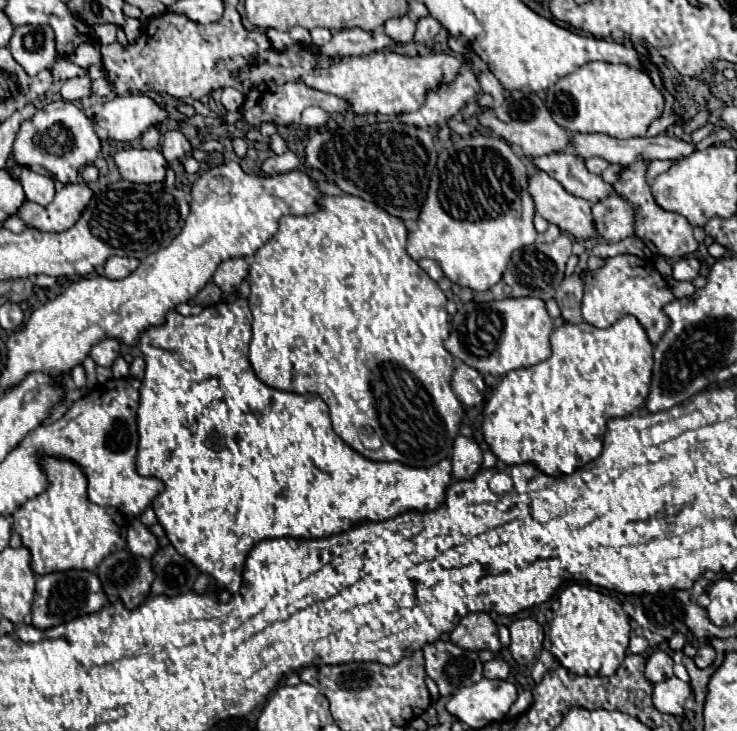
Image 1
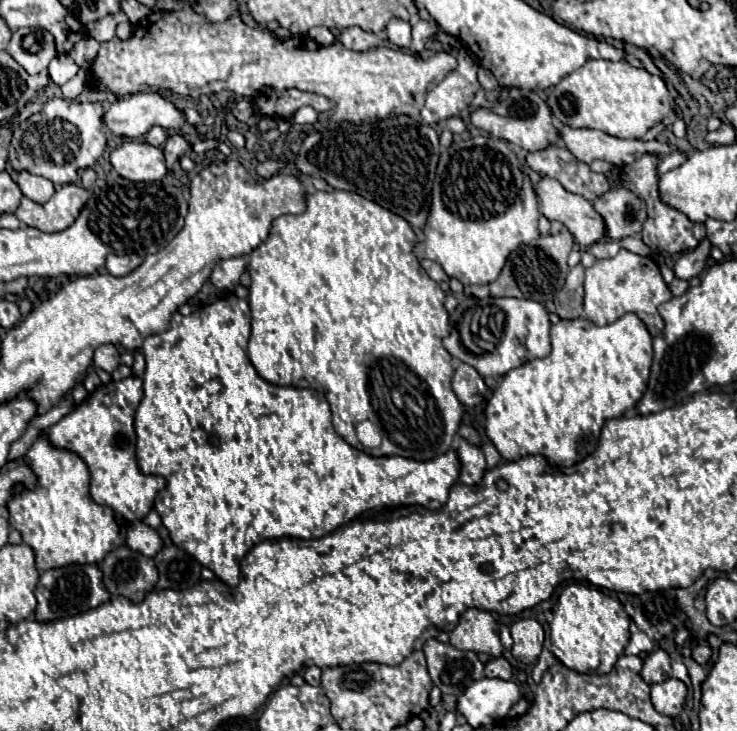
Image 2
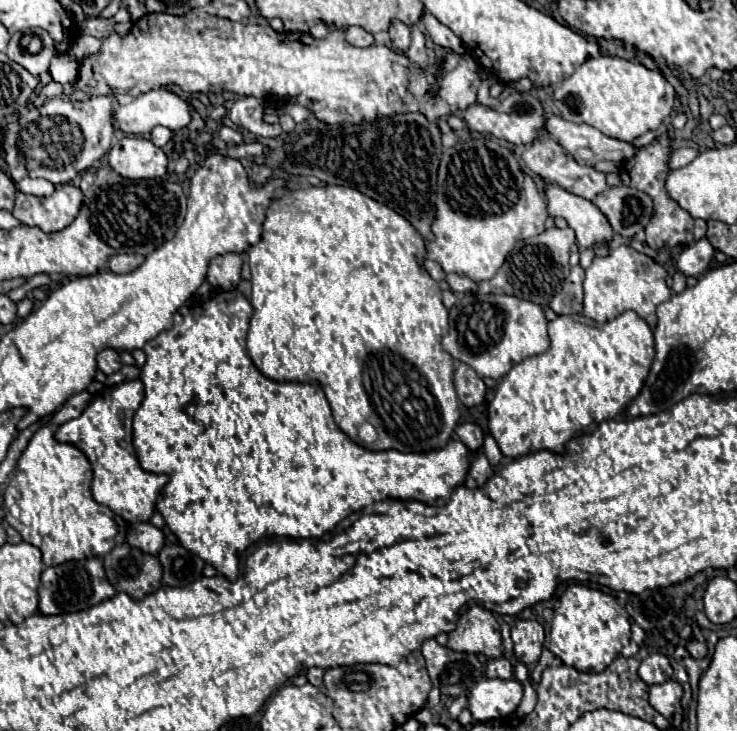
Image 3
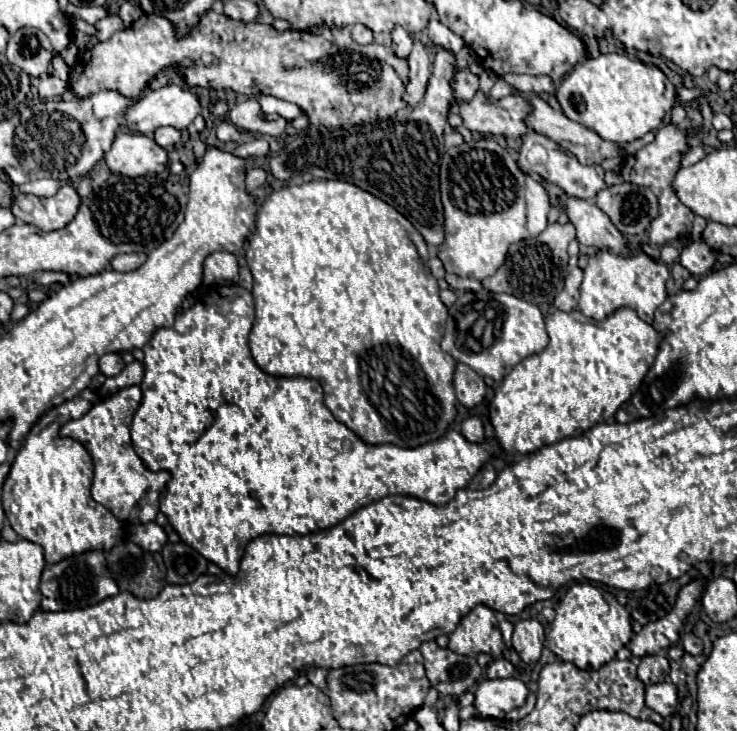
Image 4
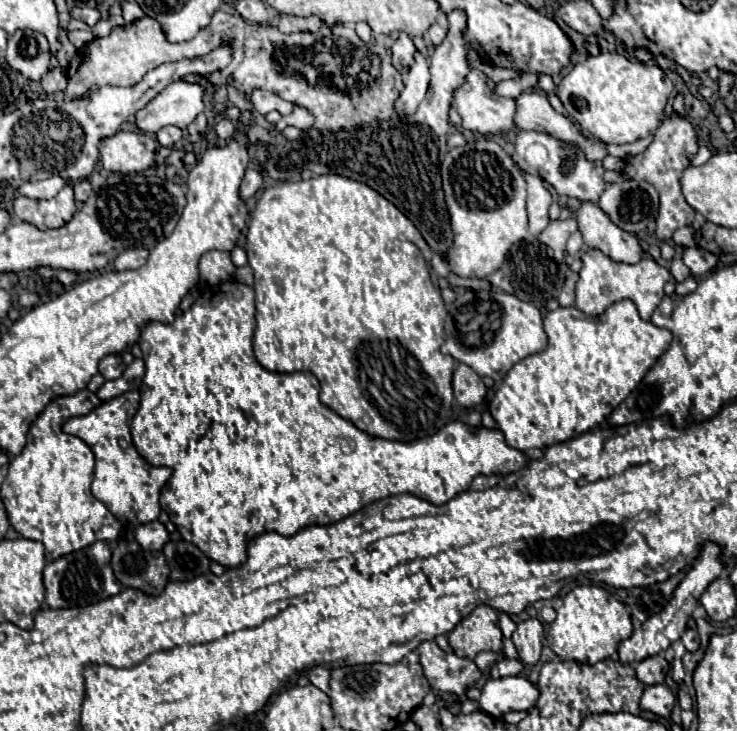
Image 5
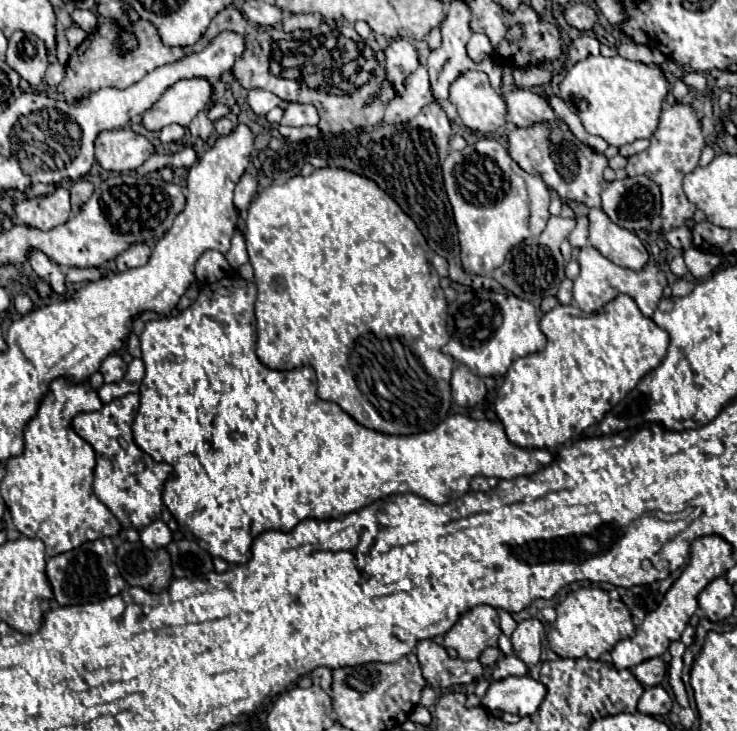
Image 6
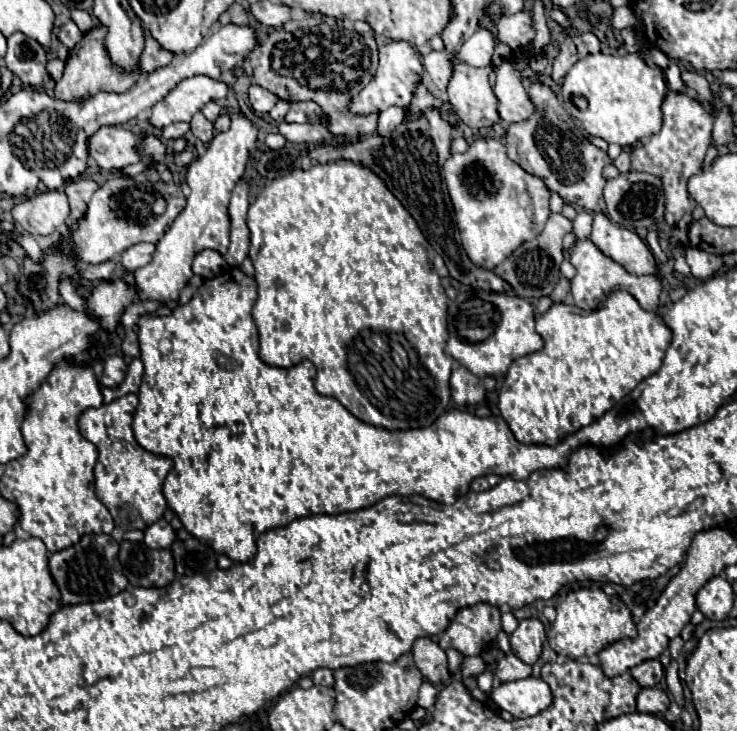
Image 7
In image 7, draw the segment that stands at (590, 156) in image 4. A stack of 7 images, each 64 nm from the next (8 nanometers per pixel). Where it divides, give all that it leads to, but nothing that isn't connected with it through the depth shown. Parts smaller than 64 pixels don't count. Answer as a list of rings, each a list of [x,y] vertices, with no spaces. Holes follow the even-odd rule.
[[[504,62],[498,68],[496,84],[492,90],[498,100],[498,114],[504,122],[520,122],[532,114],[532,102],[528,100],[528,92],[510,62]]]

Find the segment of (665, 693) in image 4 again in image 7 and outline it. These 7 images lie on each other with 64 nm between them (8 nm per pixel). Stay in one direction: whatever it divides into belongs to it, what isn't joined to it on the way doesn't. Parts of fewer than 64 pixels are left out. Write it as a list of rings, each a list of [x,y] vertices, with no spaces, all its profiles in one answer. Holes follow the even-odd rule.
[[[642,688],[636,696],[636,710],[648,714],[662,714],[666,712],[670,700],[662,688]]]

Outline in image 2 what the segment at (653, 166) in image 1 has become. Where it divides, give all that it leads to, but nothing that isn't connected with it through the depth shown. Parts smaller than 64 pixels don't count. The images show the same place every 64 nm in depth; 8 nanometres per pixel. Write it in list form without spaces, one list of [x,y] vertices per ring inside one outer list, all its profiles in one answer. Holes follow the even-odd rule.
[[[676,150],[676,152],[672,152],[672,154],[666,154],[666,156],[660,158],[660,162],[658,162],[658,174],[666,174],[666,172],[678,168],[684,160],[688,160],[688,152],[684,152],[684,150],[682,150],[682,152]]]

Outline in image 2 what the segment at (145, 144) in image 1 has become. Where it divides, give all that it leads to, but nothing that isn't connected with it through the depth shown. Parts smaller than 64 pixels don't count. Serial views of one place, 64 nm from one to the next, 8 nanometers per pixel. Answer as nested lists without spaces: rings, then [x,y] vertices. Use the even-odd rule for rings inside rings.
[[[154,126],[148,134],[146,134],[146,142],[152,144],[152,146],[164,146],[168,138],[168,132],[162,128],[162,126]]]

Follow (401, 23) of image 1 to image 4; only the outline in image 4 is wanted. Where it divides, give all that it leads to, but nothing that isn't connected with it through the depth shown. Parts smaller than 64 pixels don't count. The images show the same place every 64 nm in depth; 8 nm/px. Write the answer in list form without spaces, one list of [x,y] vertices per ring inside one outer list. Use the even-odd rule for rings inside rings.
[[[396,28],[392,32],[392,50],[398,58],[408,58],[410,50],[412,50],[412,36],[404,30],[404,28]]]

